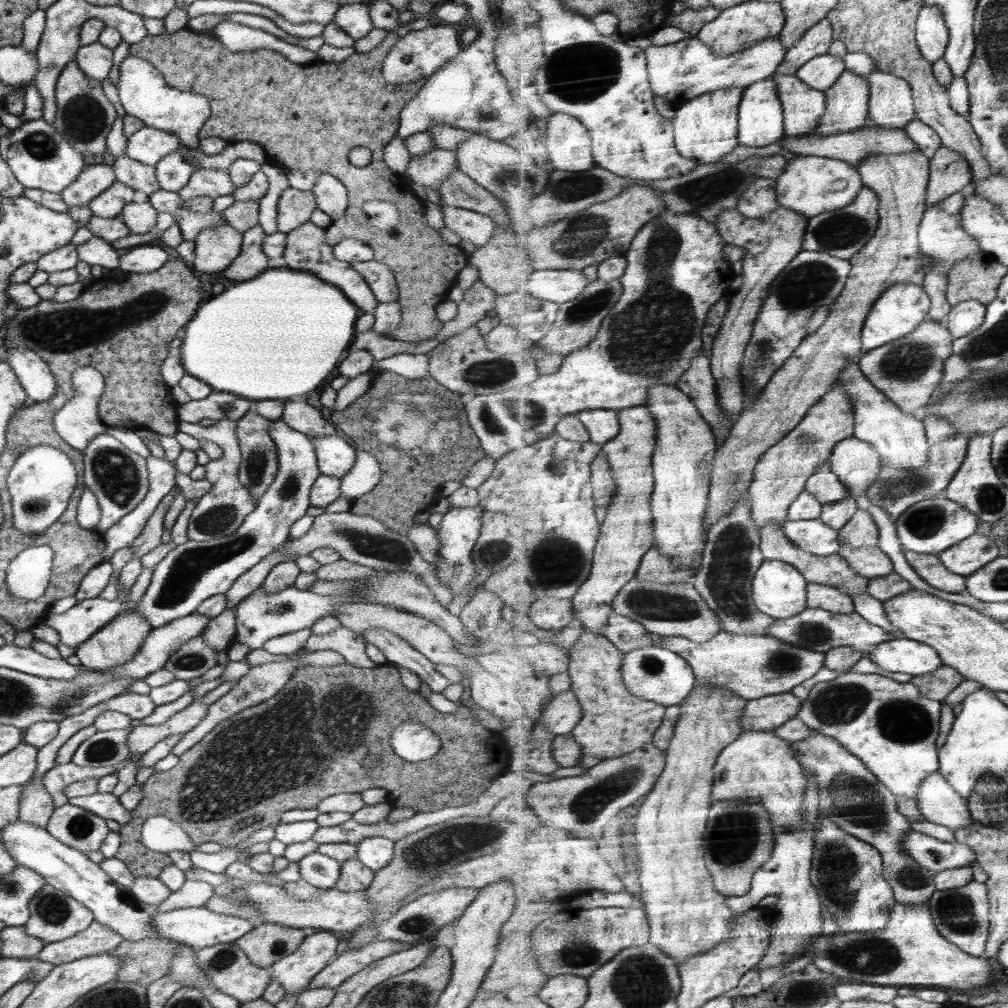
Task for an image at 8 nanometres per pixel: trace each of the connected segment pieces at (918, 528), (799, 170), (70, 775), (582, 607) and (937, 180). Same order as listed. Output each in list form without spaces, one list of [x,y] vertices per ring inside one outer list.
[[[941,495],[930,500],[923,500],[911,506],[897,520],[900,538],[906,549],[930,555],[940,555],[950,547],[976,535],[983,520],[979,514],[967,509],[963,504]]]
[[[799,156],[787,164],[785,174],[778,179],[777,191],[781,206],[811,218],[848,207],[860,196],[864,187],[861,169],[849,161],[825,156]]]
[[[126,757],[118,764],[99,767],[78,766],[72,761],[58,764],[43,774],[42,782],[48,794],[53,798],[53,805],[60,807],[69,802],[69,798],[64,794],[64,787],[67,787],[68,784],[117,773],[123,766],[126,766],[129,759]]]
[[[638,405],[619,411],[622,430],[614,439],[605,444],[616,485],[617,495],[608,506],[609,511],[602,525],[601,538],[597,544],[593,574],[574,596],[575,618],[582,620],[586,631],[604,635],[615,612],[613,602],[620,591],[637,578],[646,553],[655,545],[655,516],[653,496],[657,487],[654,469],[654,455],[657,454],[660,424],[653,410],[646,405]]]
[[[944,146],[931,159],[931,164],[933,170],[927,198],[929,208],[974,184],[972,163],[963,152]]]

